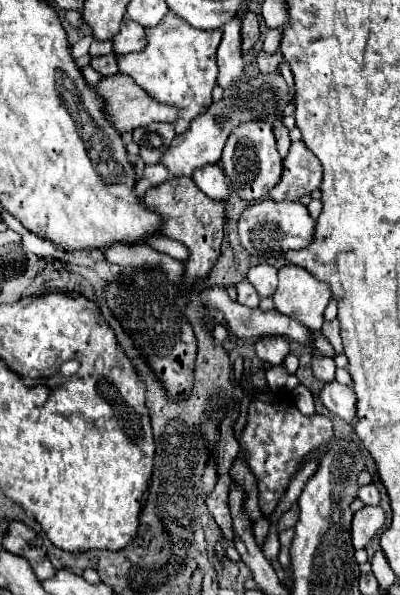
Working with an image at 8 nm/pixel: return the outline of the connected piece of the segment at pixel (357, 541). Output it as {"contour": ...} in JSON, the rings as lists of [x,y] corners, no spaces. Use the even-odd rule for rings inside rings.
{"contour":[[[364,507],[354,513],[352,521],[352,545],[354,549],[364,549],[368,541],[382,529],[384,525],[384,509],[382,507]]]}

